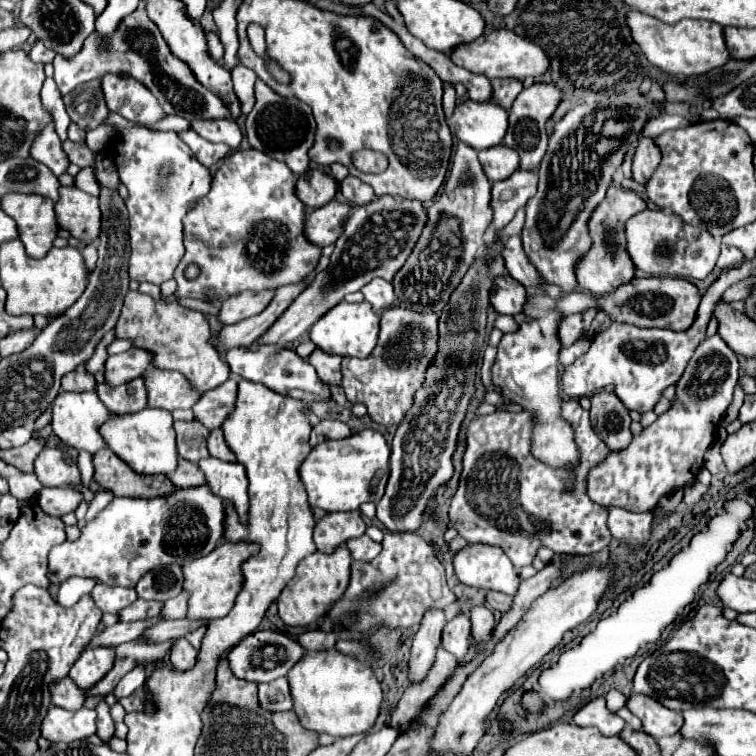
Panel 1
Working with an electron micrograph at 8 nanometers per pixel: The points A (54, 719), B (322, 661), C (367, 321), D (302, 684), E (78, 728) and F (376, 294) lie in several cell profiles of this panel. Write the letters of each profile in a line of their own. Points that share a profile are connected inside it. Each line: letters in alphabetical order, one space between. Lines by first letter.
A E
B D
C
F

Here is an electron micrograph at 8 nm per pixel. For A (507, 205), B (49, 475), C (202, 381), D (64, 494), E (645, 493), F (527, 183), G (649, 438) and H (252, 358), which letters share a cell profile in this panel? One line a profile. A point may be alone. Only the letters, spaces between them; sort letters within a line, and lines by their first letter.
A F
B
C
D
E G
H

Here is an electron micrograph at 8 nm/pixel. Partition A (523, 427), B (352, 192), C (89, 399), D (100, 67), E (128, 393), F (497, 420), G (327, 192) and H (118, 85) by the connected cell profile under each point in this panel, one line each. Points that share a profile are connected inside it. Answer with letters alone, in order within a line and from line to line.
A F
B
C
D
E
G
H

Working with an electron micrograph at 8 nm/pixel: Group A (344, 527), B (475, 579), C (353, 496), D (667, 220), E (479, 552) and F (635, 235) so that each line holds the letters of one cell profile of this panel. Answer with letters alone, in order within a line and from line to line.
A
B E
C
D F

